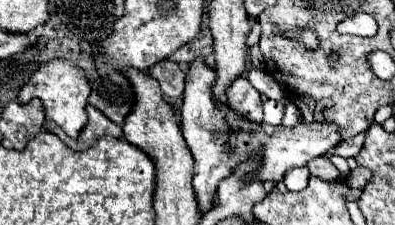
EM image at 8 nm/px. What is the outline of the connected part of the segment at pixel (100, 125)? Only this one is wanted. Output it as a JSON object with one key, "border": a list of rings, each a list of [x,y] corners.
{"border":[[[87,105],[88,121],[87,125],[81,129],[81,135],[77,139],[67,137],[59,127],[55,127],[55,123],[45,123],[43,127],[51,133],[55,133],[65,145],[69,145],[75,151],[85,151],[95,143],[95,137],[103,137],[103,135],[111,135],[111,137],[123,137],[123,129],[119,125],[115,125],[113,121],[109,121],[101,111],[97,111],[95,107]]]}

